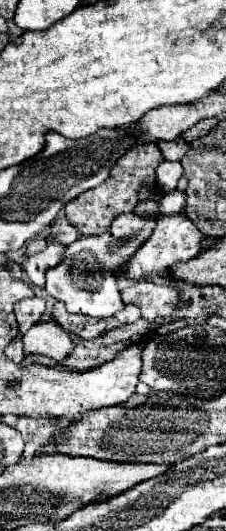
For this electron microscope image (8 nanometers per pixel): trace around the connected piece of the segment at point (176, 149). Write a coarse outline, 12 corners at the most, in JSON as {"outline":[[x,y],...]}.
{"outline":[[157,141],[165,161],[181,161],[189,149],[185,141]]}

